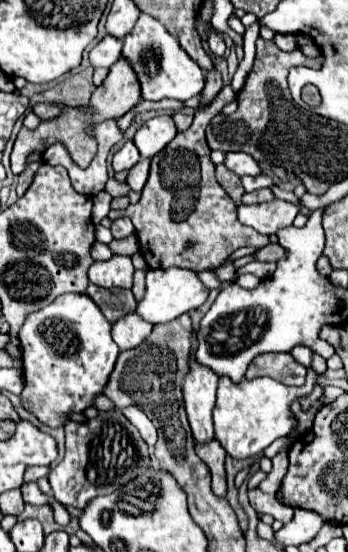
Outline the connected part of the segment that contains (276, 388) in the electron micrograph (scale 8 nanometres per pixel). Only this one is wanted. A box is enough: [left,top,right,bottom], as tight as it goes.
[213,371,317,459]

